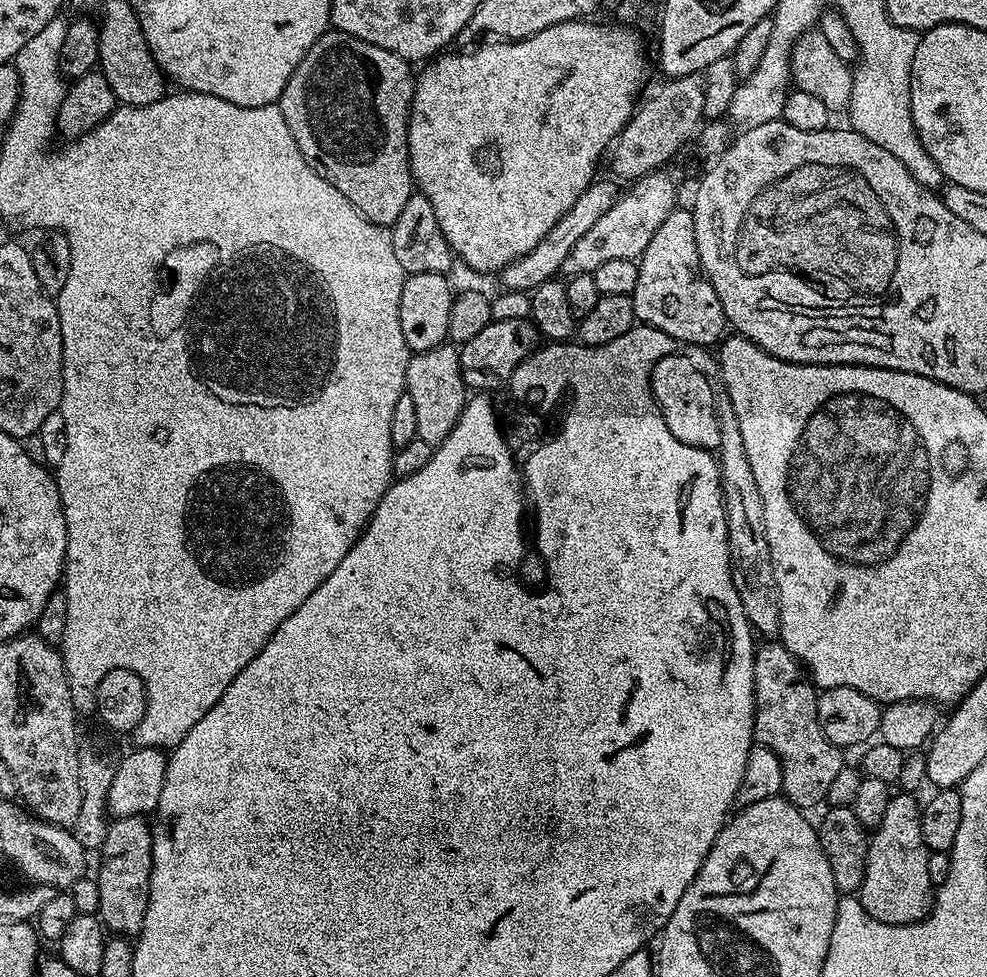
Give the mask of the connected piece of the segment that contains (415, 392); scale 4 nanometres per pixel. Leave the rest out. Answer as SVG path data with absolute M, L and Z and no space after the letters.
M445 342L425 352L409 355L406 395L414 398L414 410L418 417L416 439L430 442L433 446L441 444L450 430L454 430L470 399L469 389L462 378L459 351L451 343Z

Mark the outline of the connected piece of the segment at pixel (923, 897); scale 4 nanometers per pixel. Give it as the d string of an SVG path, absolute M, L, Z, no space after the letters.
M910 793L893 795L890 806L886 806L886 818L871 833L868 841L868 857L866 858L866 874L862 878L862 886L858 893L860 905L878 922L883 924L907 924L924 919L932 910L934 885L930 882L930 866L926 863L926 849L922 838L922 826L918 815L918 800Z

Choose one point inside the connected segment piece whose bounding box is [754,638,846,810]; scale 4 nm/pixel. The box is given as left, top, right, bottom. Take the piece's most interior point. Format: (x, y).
(786, 721)

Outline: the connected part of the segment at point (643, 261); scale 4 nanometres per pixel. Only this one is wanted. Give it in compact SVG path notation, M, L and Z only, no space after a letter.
M687 207L672 209L666 222L654 230L654 238L650 238L650 246L646 246L638 263L638 286L634 286L631 297L639 323L670 334L670 338L681 345L715 345L725 335L722 302L718 302L714 286L700 267L698 234L694 234L694 218Z

